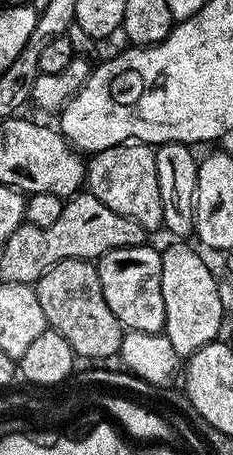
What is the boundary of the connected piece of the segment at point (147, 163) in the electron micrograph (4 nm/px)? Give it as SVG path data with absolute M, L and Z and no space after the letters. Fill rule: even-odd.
M123 140L99 147L91 157L90 185L93 195L125 219L135 220L145 235L165 231L162 189L156 173L157 149L141 140Z

